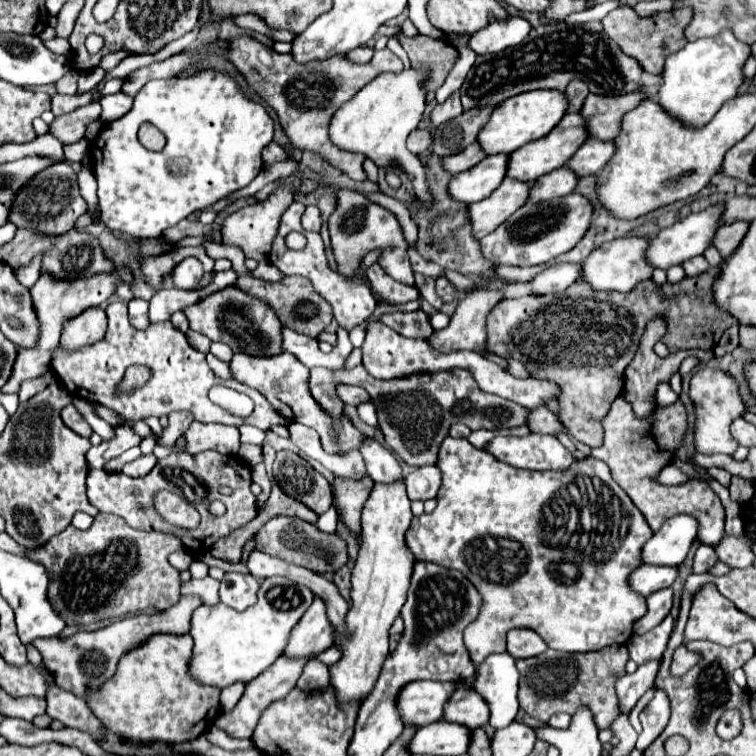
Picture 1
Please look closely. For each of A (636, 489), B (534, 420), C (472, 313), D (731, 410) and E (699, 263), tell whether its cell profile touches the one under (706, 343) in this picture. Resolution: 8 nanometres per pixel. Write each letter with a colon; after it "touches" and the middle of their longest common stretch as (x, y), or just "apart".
A: touches (602, 424)
B: touches (563, 424)
C: touches (486, 320)
D: apart
E: touches (698, 274)

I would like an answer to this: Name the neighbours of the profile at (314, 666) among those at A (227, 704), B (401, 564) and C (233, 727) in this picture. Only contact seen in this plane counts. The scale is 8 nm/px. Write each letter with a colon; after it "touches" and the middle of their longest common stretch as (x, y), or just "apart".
A: apart
B: touches (328, 676)
C: touches (301, 673)

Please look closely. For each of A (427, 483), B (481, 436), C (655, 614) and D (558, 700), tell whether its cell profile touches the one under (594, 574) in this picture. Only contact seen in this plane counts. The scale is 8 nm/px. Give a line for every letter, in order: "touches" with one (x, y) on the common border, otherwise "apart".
A: touches (440, 479)
B: touches (473, 444)
C: touches (640, 616)
D: touches (585, 652)

